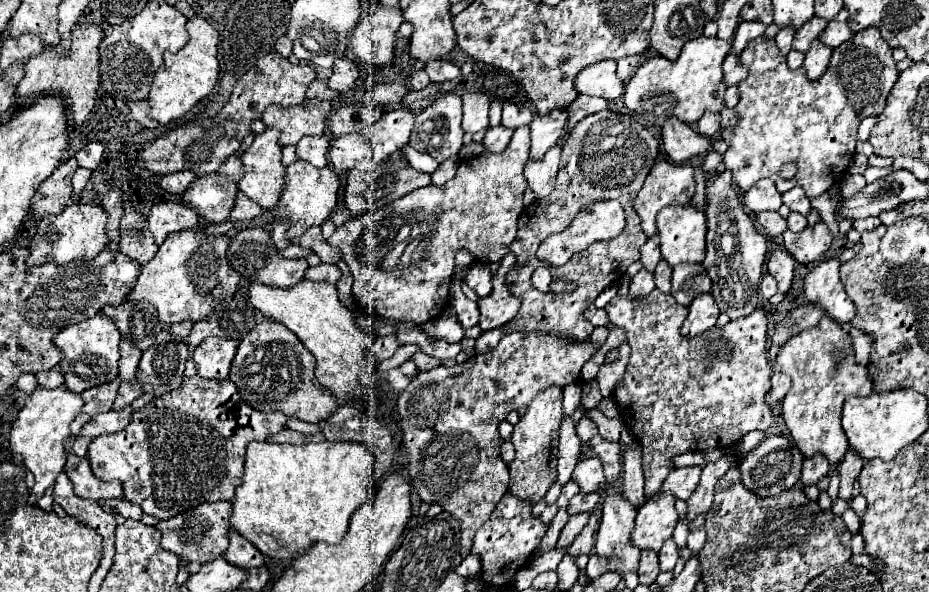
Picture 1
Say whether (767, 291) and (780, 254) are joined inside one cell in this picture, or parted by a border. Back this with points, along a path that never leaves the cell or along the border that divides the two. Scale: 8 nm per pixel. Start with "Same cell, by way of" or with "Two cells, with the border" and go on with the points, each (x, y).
Two cells, with the border (765, 272), (771, 274), (776, 279), (777, 292)

